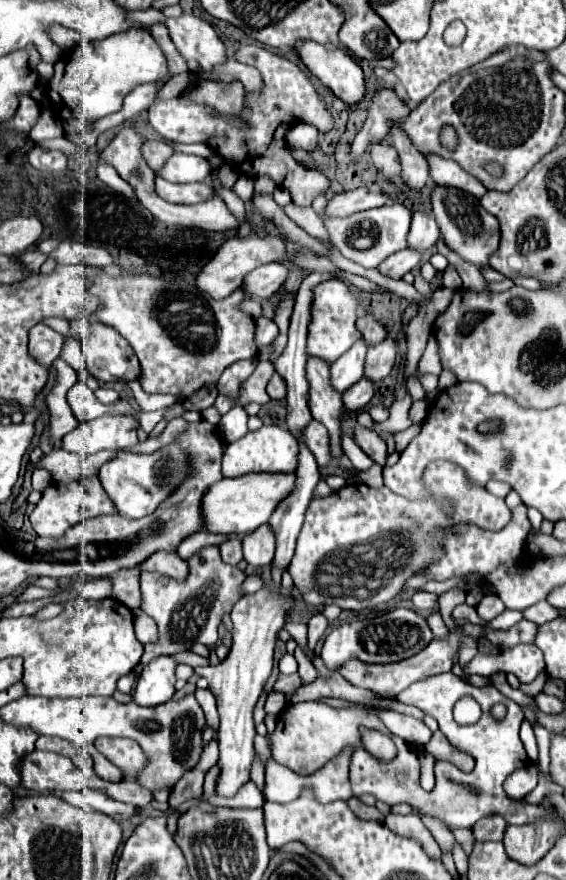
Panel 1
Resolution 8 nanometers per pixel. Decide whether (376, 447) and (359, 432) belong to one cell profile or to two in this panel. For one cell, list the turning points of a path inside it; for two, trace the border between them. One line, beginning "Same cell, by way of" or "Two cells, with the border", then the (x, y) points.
Same cell, by way of (369, 438)

